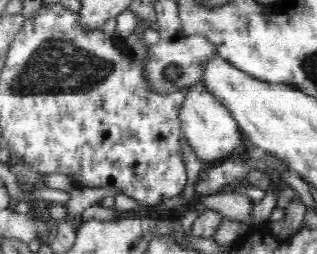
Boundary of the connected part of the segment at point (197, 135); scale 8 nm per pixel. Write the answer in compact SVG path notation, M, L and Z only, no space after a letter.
M199 81L189 88L178 114L182 136L195 151L202 163L226 160L237 154L245 145L244 133L233 115L217 97L207 91L205 83Z

